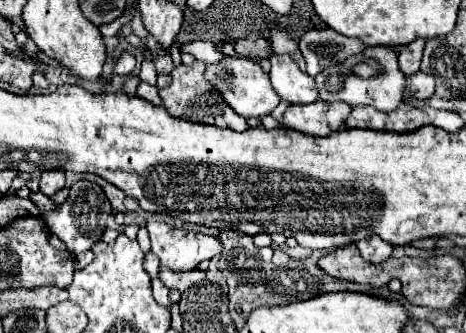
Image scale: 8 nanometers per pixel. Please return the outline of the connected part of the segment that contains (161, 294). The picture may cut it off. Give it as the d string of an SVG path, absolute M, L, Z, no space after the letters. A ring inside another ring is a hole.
M153 278L151 282L153 282L153 298L155 298L161 306L171 308L173 302L171 302L171 298L169 298L169 288L165 288L159 278Z

